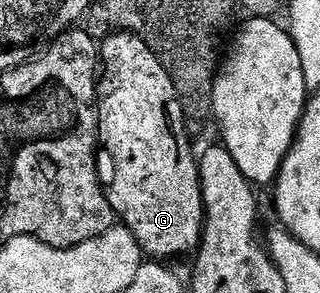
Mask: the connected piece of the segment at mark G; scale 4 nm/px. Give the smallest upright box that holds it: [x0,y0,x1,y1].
[98,29,206,261]

